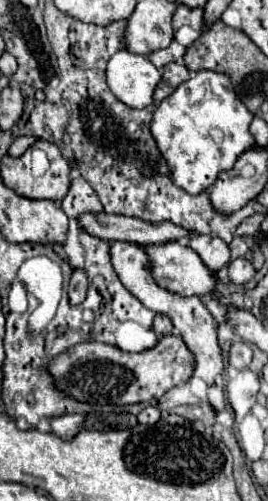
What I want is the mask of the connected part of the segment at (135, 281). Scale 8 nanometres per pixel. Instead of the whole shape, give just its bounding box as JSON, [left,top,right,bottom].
[110,242,224,386]

